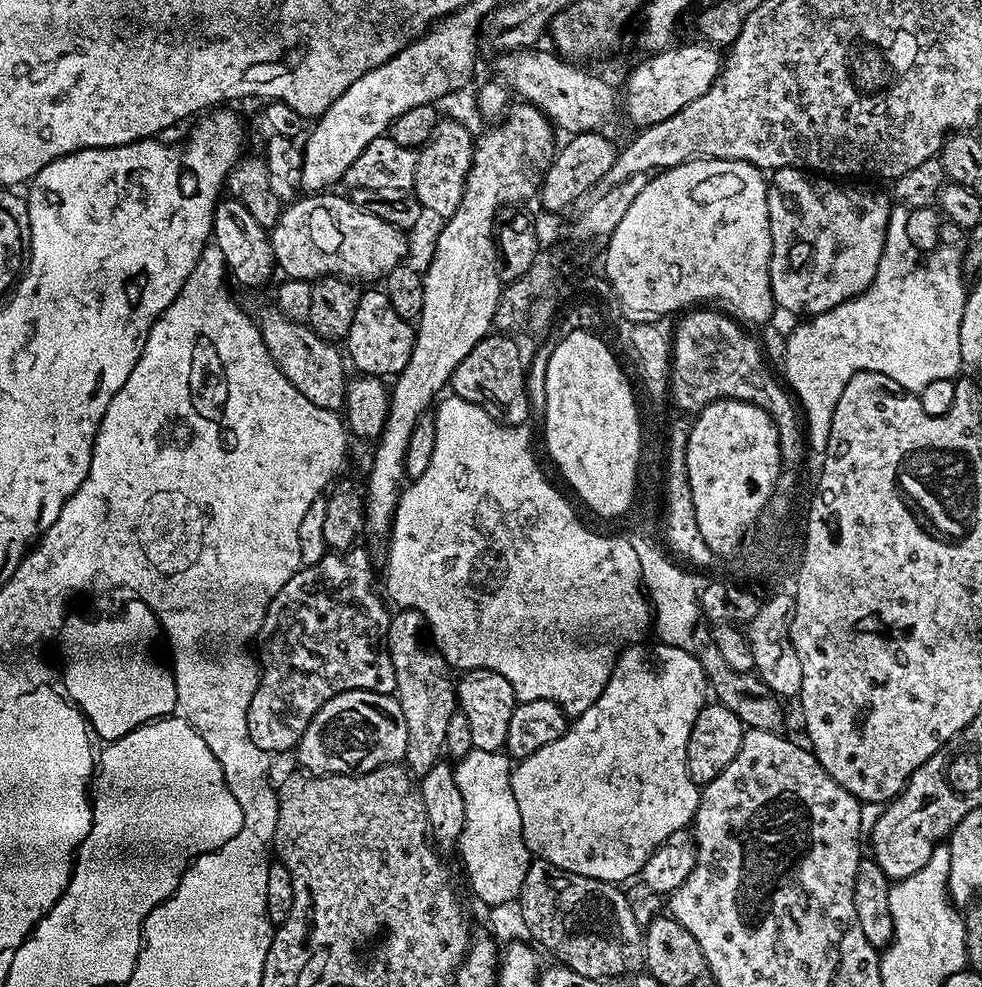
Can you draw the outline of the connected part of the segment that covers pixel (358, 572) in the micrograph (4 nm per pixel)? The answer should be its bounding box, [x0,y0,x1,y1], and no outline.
[246,546,396,754]

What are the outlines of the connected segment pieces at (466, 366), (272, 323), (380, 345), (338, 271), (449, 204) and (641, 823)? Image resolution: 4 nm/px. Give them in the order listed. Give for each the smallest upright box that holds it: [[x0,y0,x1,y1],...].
[[450,334,530,426],[258,306,350,410],[346,290,416,378],[270,194,408,282],[410,119,473,218],[513,643,706,882]]

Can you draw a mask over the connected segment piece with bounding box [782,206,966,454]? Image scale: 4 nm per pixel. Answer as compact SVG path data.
M896 206L889 211L882 258L870 286L861 296L855 296L828 312L819 312L816 316L805 319L805 324L798 325L793 332L787 333L782 367L792 383L791 391L806 417L807 443L816 454L822 454L828 448L834 406L838 398L842 398L842 390L846 382L854 378L854 374L886 374L886 378L894 378L894 382L898 382L901 390L913 394L919 394L930 382L951 380L961 375L960 327L966 299L966 284L964 288L960 281L961 249L937 246L927 252L917 248L910 234L906 234L907 221L908 212L903 207Z

